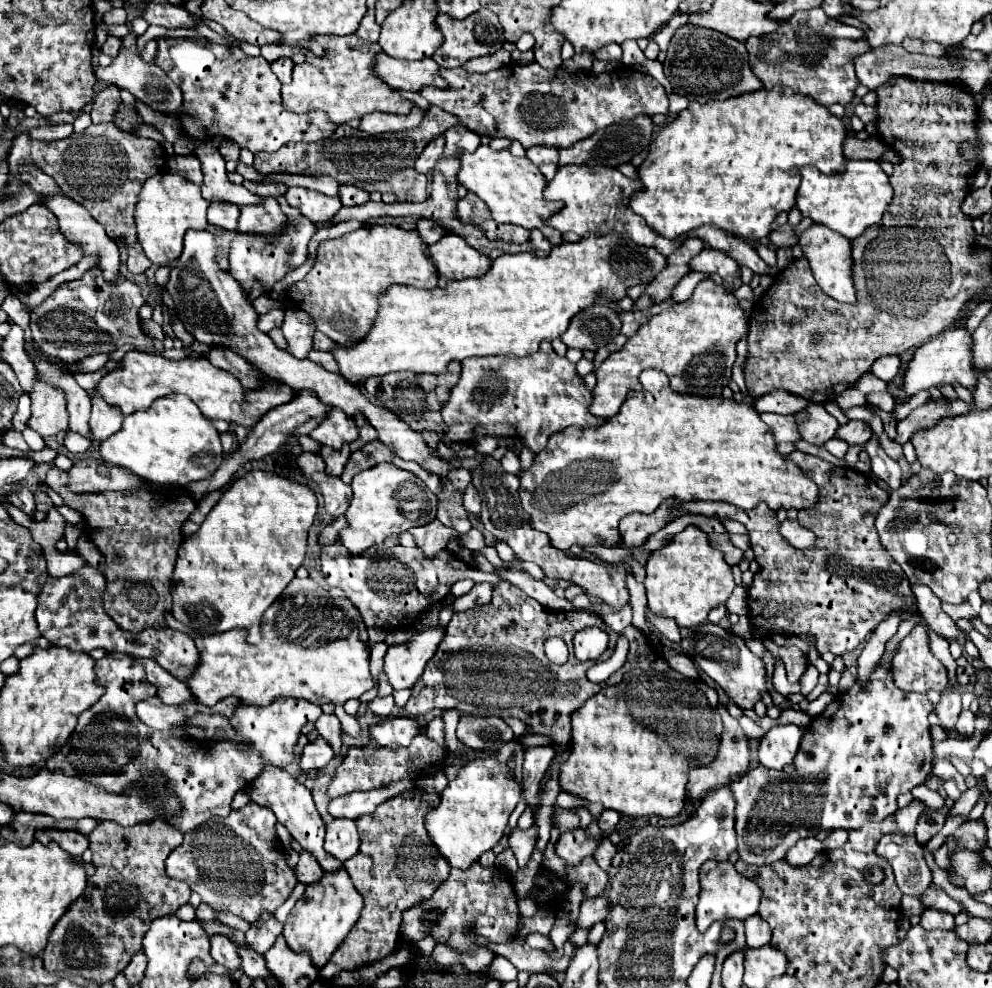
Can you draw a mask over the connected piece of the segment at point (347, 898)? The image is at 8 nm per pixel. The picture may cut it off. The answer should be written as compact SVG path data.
M339 867L337 871L325 873L319 879L319 883L311 883L305 889L303 899L295 903L295 907L291 909L291 915L285 921L283 937L293 951L309 953L313 959L313 965L321 969L329 961L333 951L343 943L347 933L353 929L353 925L361 915L361 909L363 909L363 897L357 893L347 871Z

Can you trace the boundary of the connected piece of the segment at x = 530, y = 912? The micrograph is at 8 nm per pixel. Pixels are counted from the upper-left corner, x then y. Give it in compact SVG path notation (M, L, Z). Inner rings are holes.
M531 898L518 899L517 904L521 915L532 917L537 912L538 904Z

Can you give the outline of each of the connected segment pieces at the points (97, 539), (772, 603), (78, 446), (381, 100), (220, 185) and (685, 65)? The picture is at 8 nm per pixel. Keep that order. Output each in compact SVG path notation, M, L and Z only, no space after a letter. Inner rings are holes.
M51 467L47 471L45 483L57 491L63 497L63 503L67 507L77 509L83 515L85 521L85 535L87 539L99 549L99 553L105 557L105 569L103 575L107 579L107 589L103 595L103 607L105 613L125 631L137 633L143 631L145 627L167 627L165 621L165 613L171 611L171 593L169 593L169 585L171 585L171 573L175 567L175 559L177 559L177 549L183 541L183 533L181 533L181 525L189 519L189 515L195 511L197 503L183 491L171 489L165 493L149 493L149 491L105 491L105 493L97 493L97 495L75 495L65 487L65 471L59 471L57 467Z
M795 451L789 457L799 463L805 473L809 473L817 487L825 487L825 493L819 493L817 507L799 513L799 523L815 533L815 545L811 549L791 547L779 535L779 523L775 521L775 513L765 503L743 511L735 509L729 503L709 501L691 501L677 507L663 505L653 515L627 515L621 519L619 525L623 543L627 547L639 549L647 541L647 537L665 527L669 513L683 509L689 513L701 513L711 517L717 515L719 519L735 519L747 527L755 559L761 565L761 571L755 575L755 581L749 587L749 613L751 629L755 631L755 635L769 635L771 631L789 635L809 633L817 639L819 653L831 651L835 655L843 655L847 651L855 651L877 629L877 625L889 617L889 613L899 611L903 613L903 619L919 615L917 623L925 627L931 651L947 667L949 679L955 681L957 663L949 653L949 641L931 631L923 621L917 599L911 593L909 579L905 579L901 567L897 567L891 555L887 555L887 551L881 547L877 529L873 525L877 511L885 505L889 493L877 487L875 481L869 481L869 477L853 469L835 467L819 457L801 451ZM829 515L833 515L833 519ZM761 545L765 545L763 551Z
M67 431L67 437L65 437L65 447L71 451L71 453L85 453L89 449L91 441L87 437L81 437L79 433L73 433L73 431Z
M357 35L349 37L327 37L323 57L313 57L313 61L305 61L295 65L293 81L283 85L283 105L293 113L307 111L325 111L329 119L337 125L347 123L351 119L361 119L371 111L385 113L409 113L413 103L401 97L401 93L389 87L385 81L375 77L373 63L377 53L381 53L379 43L367 43Z
M201 143L195 149L195 155L199 157L201 167L203 167L205 181L201 185L201 193L205 195L207 201L213 201L213 203L215 201L229 201L229 203L235 203L239 207L259 203L257 195L253 195L251 191L247 191L241 185L233 185L227 179L225 159L221 157L217 147L213 147L211 143Z
M687 23L675 31L671 37L671 45L667 49L667 59L663 61L665 75L671 81L673 93L687 97L689 101L725 101L729 97L737 97L749 91L761 89L761 81L753 75L749 53L743 41L729 39L719 31L697 27Z

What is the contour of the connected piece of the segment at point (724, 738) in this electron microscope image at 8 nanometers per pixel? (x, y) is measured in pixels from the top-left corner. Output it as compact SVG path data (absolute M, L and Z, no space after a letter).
M725 707L723 711L719 711L719 715L725 727L725 731L721 733L719 753L711 765L693 767L693 771L689 771L687 791L691 799L699 799L713 789L729 785L749 769L749 737Z

